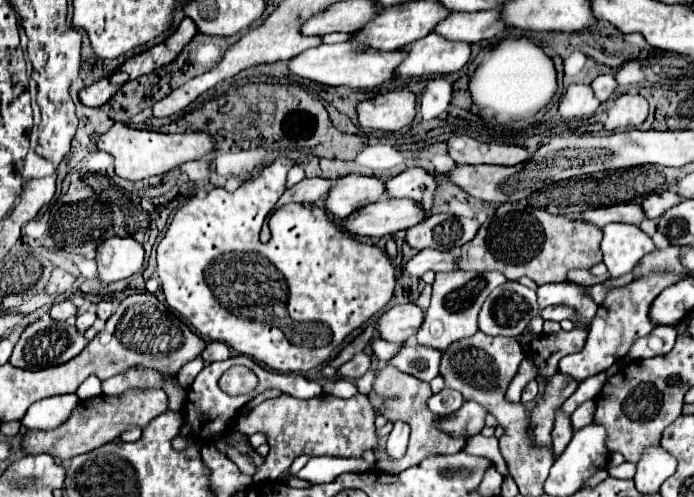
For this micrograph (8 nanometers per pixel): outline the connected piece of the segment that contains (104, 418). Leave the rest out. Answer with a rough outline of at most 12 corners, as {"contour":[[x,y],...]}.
{"contour":[[164,390],[80,402],[24,450],[72,460],[168,412]]}

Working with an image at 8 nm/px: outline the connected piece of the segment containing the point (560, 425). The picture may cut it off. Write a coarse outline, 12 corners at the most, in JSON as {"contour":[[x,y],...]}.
{"contour":[[556,408],[552,448],[558,458],[572,440],[570,416]]}

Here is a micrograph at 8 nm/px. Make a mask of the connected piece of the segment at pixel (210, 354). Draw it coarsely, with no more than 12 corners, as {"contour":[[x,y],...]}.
{"contour":[[210,342],[202,358],[206,364],[230,358],[228,346]]}

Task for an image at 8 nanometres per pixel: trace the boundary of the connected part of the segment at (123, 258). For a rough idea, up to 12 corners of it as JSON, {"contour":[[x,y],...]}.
{"contour":[[108,238],[96,250],[104,284],[138,272],[144,248],[134,238]]}

